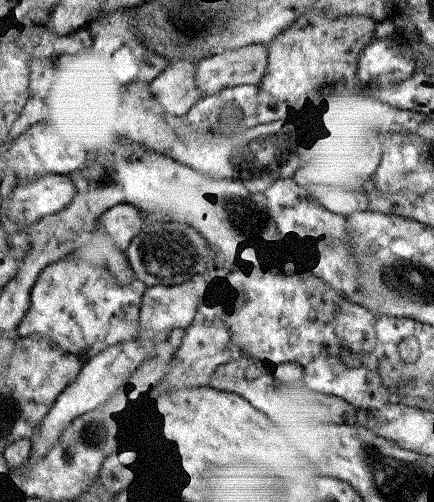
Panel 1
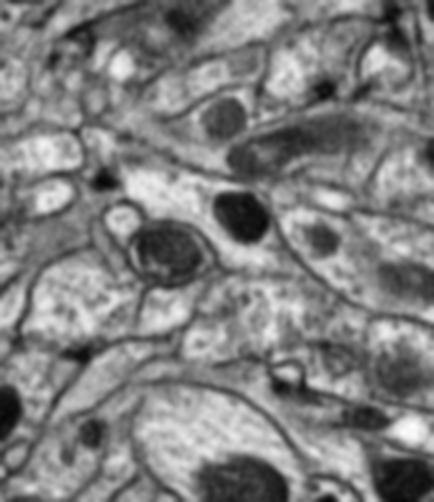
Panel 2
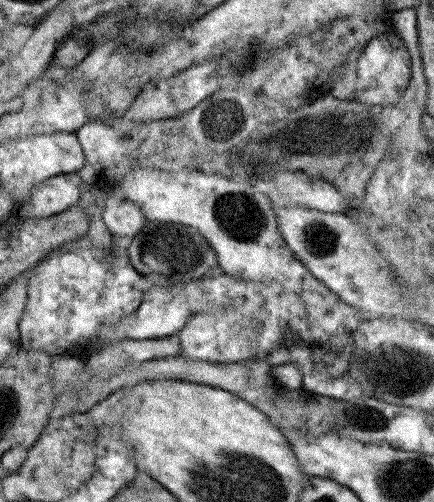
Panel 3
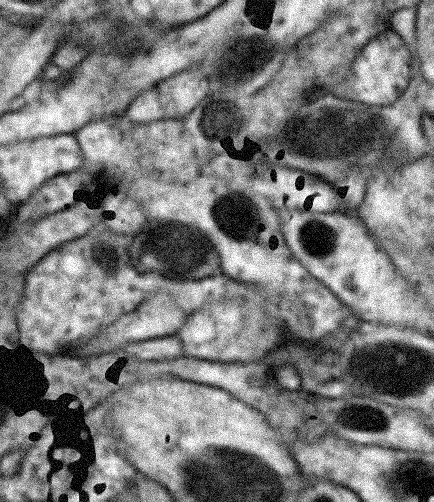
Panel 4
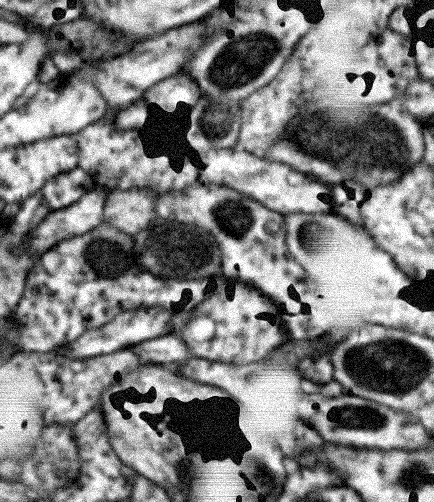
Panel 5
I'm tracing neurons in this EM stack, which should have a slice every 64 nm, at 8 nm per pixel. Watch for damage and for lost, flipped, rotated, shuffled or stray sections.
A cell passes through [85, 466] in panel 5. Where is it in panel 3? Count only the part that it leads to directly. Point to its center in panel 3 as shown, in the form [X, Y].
[114, 468]

